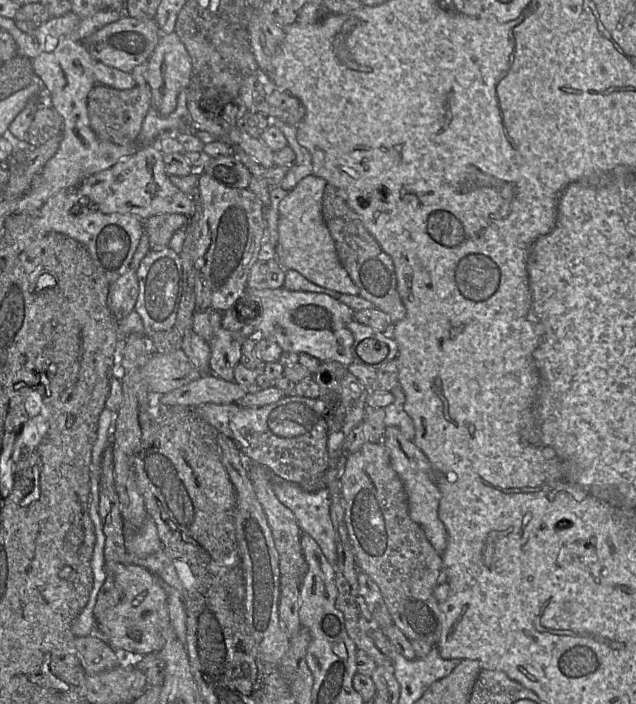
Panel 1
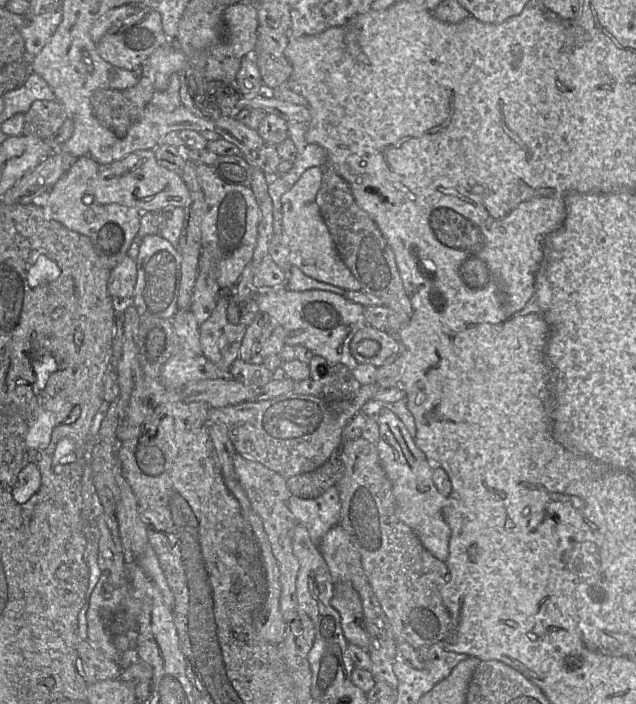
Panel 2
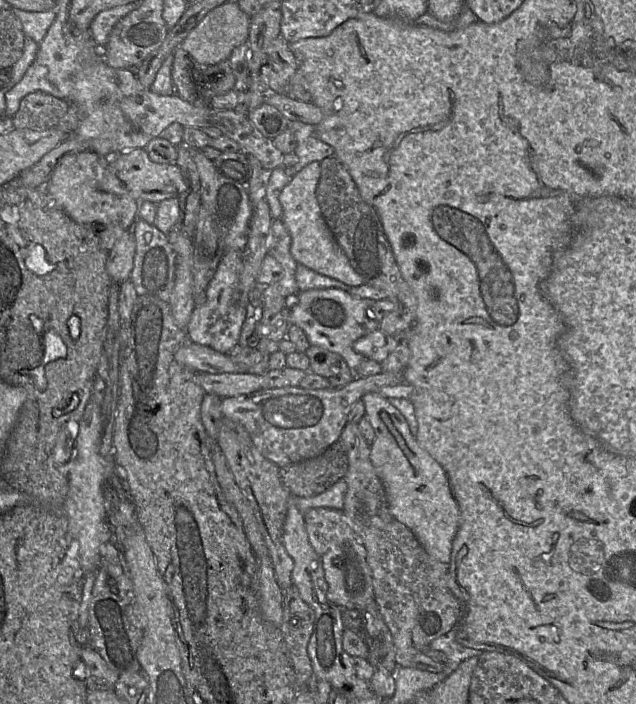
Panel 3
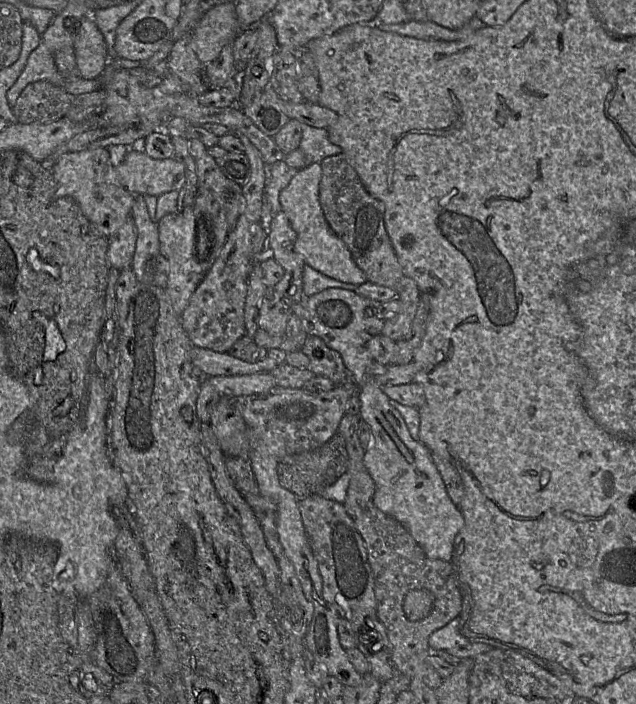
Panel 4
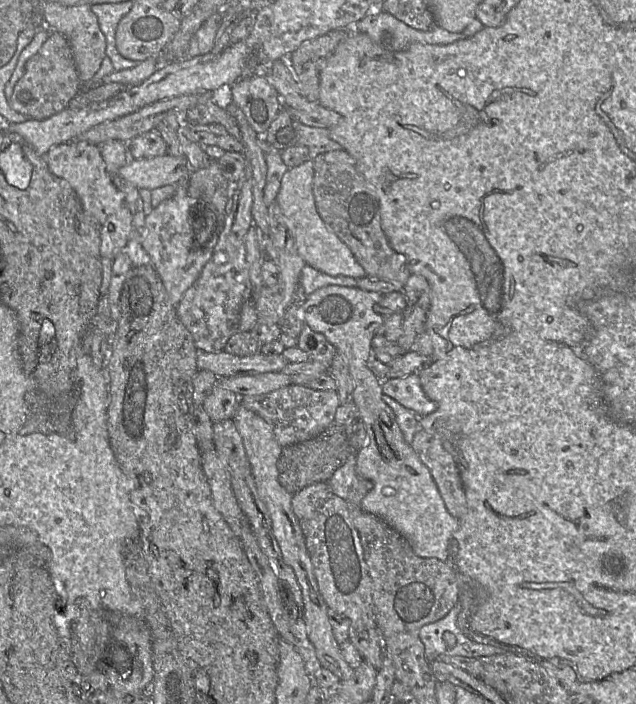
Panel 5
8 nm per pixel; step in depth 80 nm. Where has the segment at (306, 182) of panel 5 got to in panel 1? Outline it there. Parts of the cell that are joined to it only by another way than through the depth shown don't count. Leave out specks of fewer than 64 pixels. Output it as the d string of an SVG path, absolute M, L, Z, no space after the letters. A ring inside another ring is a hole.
M308 175L280 201L275 257L285 270L295 270L320 287L340 294L359 295L358 287L340 263L335 242L323 219L322 201L326 185L325 179Z

